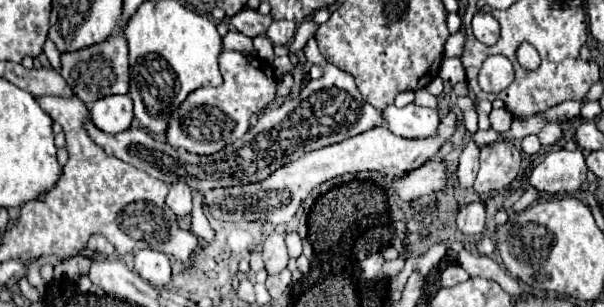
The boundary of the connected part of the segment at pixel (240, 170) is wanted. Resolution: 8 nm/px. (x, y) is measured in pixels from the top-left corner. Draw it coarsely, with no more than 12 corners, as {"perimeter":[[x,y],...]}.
{"perimeter":[[324,70],[298,98],[210,156],[144,128],[88,136],[162,182],[202,192],[266,180],[306,152],[382,124],[350,74]]}

